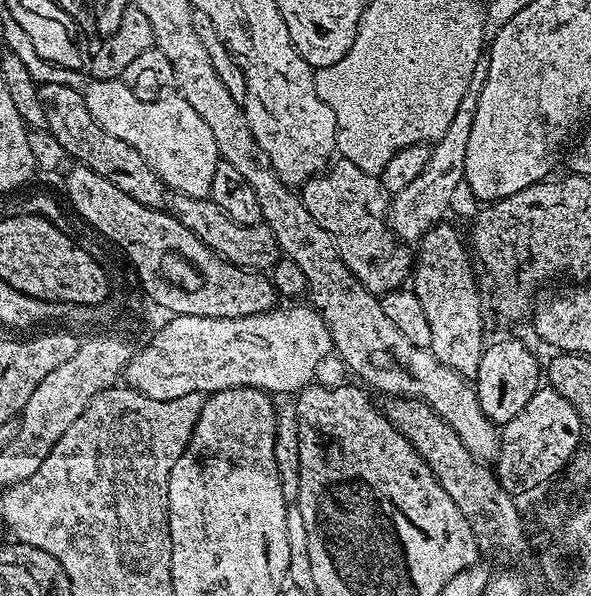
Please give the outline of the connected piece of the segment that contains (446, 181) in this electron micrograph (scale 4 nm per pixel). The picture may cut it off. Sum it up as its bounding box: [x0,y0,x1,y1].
[389,58,489,242]

